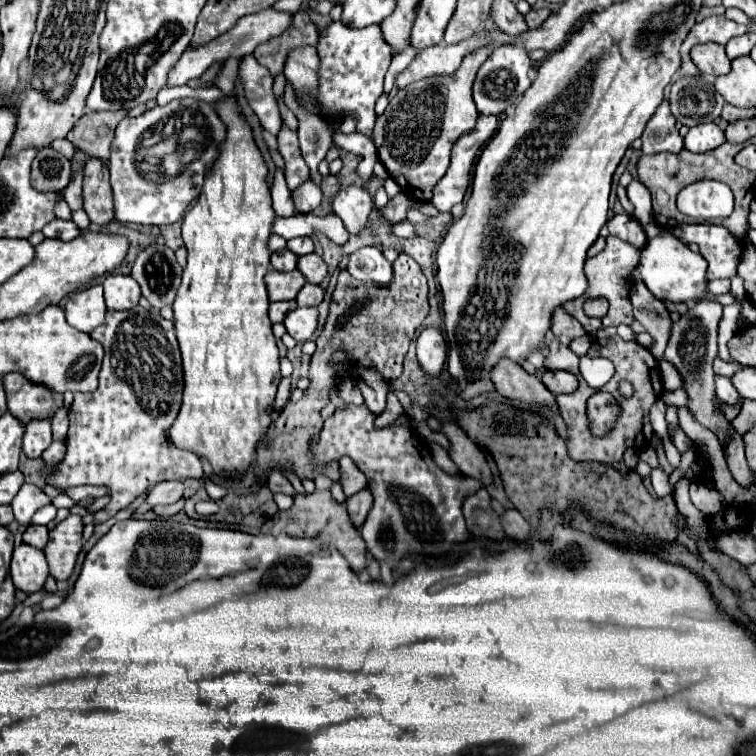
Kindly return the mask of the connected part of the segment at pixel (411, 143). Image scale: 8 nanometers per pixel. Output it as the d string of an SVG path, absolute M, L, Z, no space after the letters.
M487 43L465 55L461 67L453 75L421 79L417 83L411 83L409 87L399 89L395 97L391 97L385 113L377 117L373 129L373 143L377 147L379 161L385 163L389 175L411 199L431 199L435 183L445 175L449 167L449 155L455 141L479 119L475 101L471 97L471 87L477 69L491 55L491 51L493 43Z

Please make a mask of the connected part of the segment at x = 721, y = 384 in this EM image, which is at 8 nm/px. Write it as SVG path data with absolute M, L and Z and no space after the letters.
M715 375L715 391L717 391L717 397L725 403L735 403L739 397L731 377L725 377L725 375Z

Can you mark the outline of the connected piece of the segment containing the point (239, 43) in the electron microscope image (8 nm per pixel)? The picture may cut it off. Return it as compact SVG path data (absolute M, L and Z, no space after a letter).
M273 7L269 9L263 9L259 13L253 13L253 15L245 15L243 19L237 21L237 25L215 37L213 41L201 45L201 47L189 47L181 59L177 61L177 67L173 67L173 75L169 75L169 83L167 85L185 85L189 79L195 79L195 77L201 77L209 65L213 63L221 63L221 61L227 61L229 57L235 57L235 59L241 59L245 55L251 55L255 51L257 45L261 43L267 43L269 39L273 37L279 37L287 27L291 27L293 23L293 13L285 13L285 11L277 11Z

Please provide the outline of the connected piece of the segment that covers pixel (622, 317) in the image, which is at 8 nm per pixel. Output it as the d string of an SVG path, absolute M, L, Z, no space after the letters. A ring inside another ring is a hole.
M609 235L605 249L599 255L589 257L585 261L585 275L587 275L589 287L587 287L585 295L563 303L563 309L569 315L573 315L585 327L587 333L595 333L597 329L603 329L603 327L609 327L609 325L615 325L615 327L621 325L621 323L629 325L633 321L633 311L631 311L631 301L629 301L629 277L631 277L631 269L639 263L639 253L641 251L635 249L633 245ZM599 297L605 297L609 301L609 313L605 317L599 317L599 319L587 317L585 311L583 311L583 303L589 301L589 299L599 299Z

